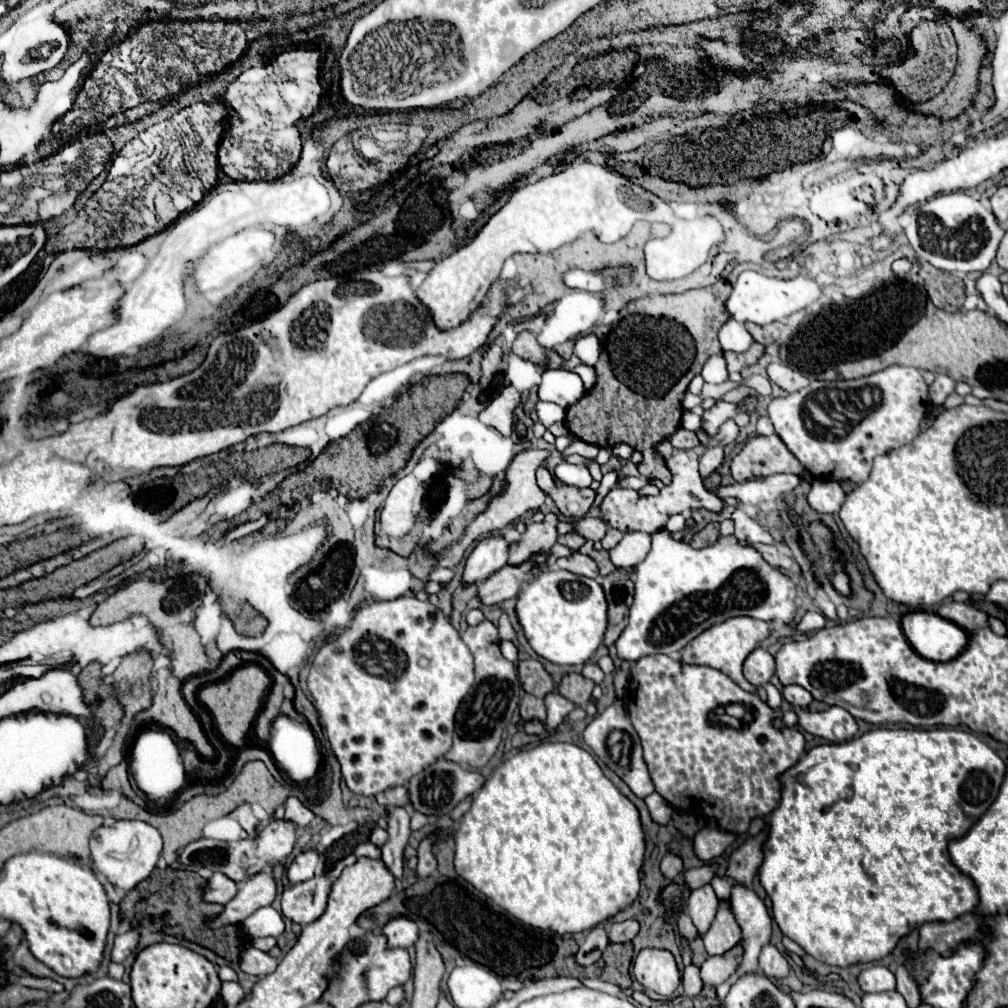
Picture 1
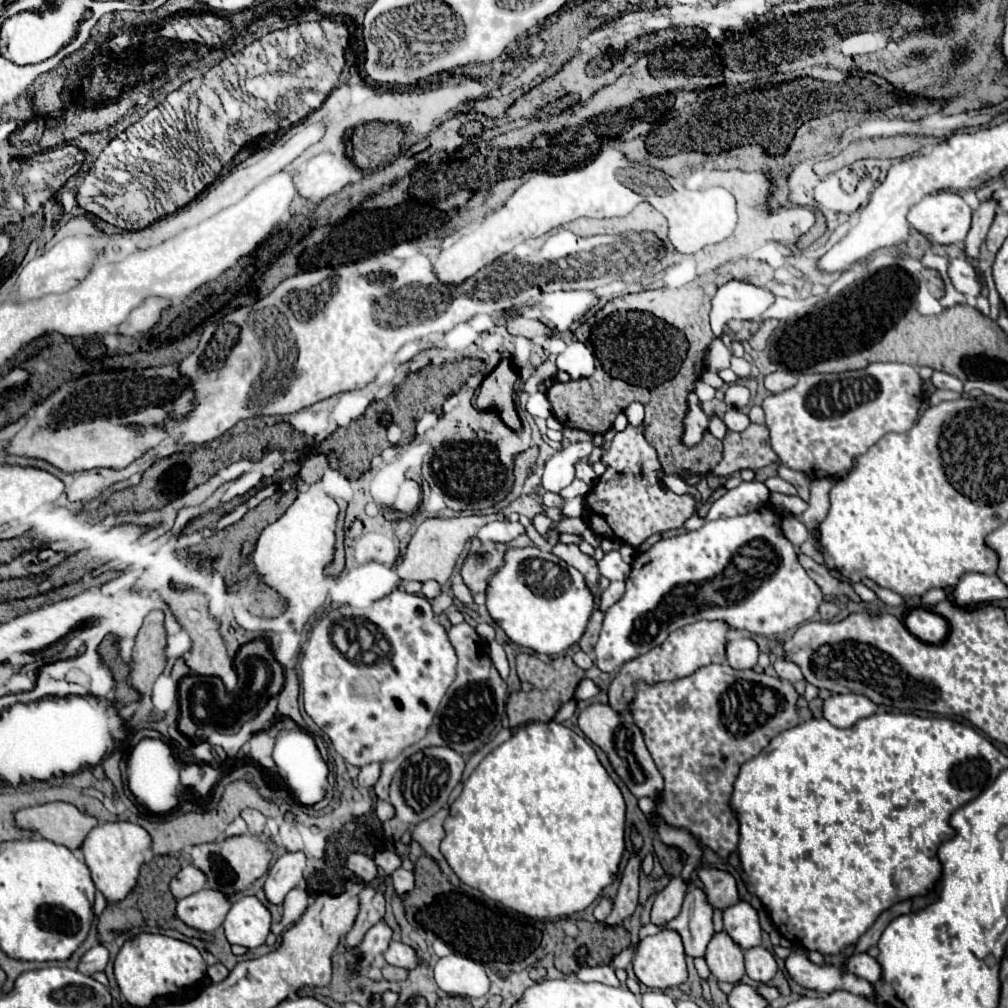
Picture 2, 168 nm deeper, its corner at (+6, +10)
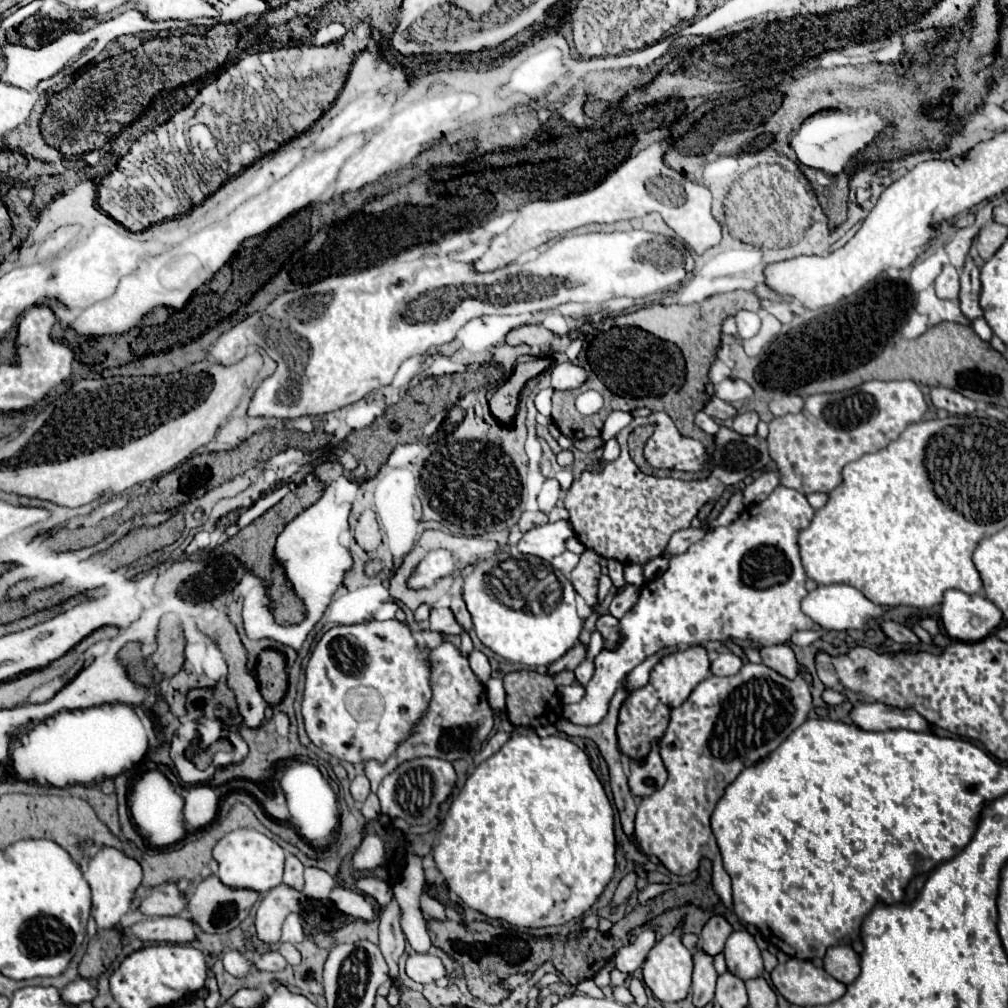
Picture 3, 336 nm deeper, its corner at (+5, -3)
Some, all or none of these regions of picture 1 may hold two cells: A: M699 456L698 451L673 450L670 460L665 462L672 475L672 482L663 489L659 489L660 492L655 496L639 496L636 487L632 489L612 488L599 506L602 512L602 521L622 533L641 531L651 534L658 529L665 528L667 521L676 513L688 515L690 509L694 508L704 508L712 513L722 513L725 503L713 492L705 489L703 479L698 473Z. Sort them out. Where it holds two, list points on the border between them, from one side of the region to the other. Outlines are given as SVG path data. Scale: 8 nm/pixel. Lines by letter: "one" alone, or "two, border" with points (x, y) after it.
A: one

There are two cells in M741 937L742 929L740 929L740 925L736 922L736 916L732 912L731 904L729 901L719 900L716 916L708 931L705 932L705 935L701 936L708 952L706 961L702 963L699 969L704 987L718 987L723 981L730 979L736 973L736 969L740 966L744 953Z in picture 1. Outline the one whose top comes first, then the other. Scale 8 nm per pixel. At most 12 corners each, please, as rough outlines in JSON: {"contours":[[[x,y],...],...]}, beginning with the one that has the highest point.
{"contours":[[[719,900],[716,916],[701,936],[710,955],[741,941],[742,929],[729,901]],[[743,940],[706,957],[699,969],[704,987],[718,987],[741,964]]]}

